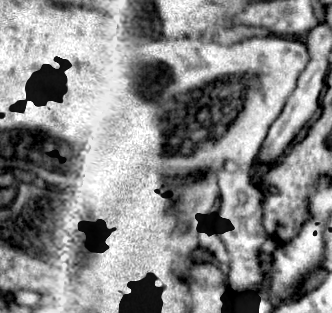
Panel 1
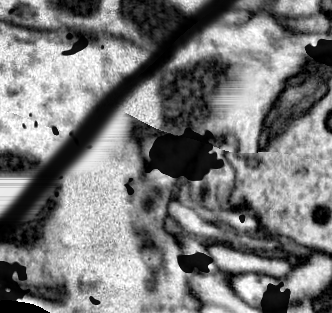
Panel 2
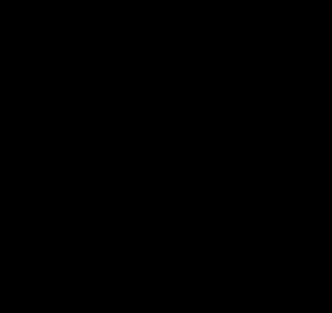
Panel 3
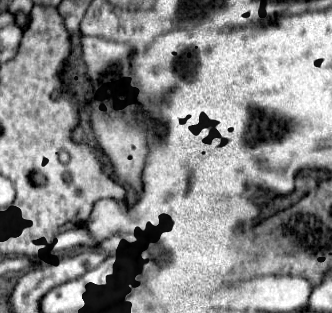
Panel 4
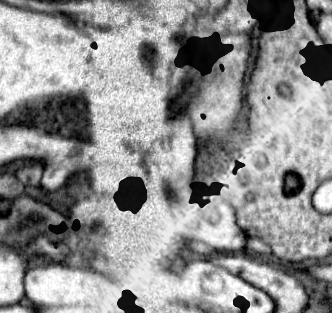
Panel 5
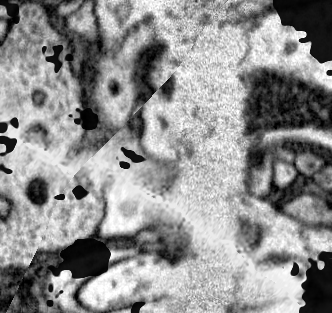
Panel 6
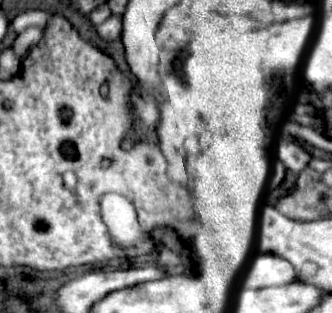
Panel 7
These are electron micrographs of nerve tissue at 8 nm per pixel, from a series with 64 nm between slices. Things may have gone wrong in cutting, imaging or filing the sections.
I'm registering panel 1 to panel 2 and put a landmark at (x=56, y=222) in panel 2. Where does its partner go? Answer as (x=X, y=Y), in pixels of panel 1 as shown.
(x=88, y=259)

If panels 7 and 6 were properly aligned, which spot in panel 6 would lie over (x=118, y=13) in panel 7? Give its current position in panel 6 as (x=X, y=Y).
(x=91, y=1)

